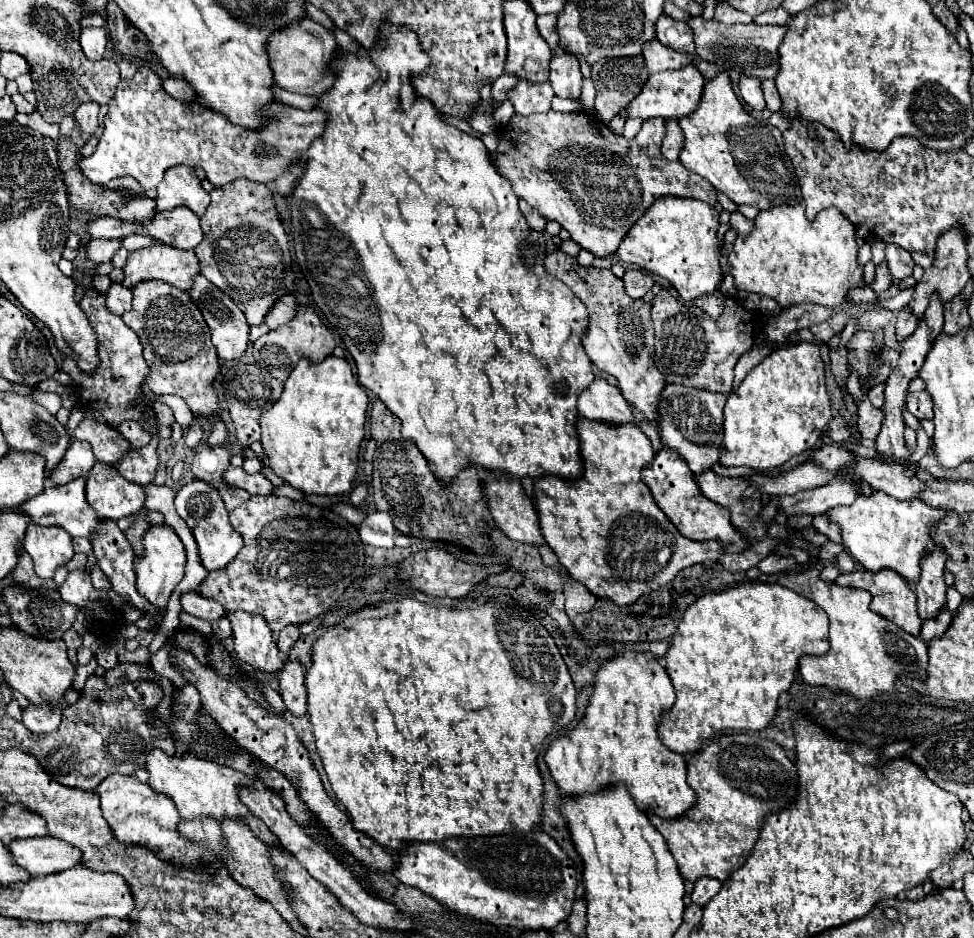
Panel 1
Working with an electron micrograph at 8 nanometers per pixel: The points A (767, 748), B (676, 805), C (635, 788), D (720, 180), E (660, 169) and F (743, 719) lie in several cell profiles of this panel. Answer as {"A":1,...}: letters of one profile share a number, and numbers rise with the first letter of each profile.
{"A":1,"B":2,"C":2,"D":3,"E":4,"F":5}

